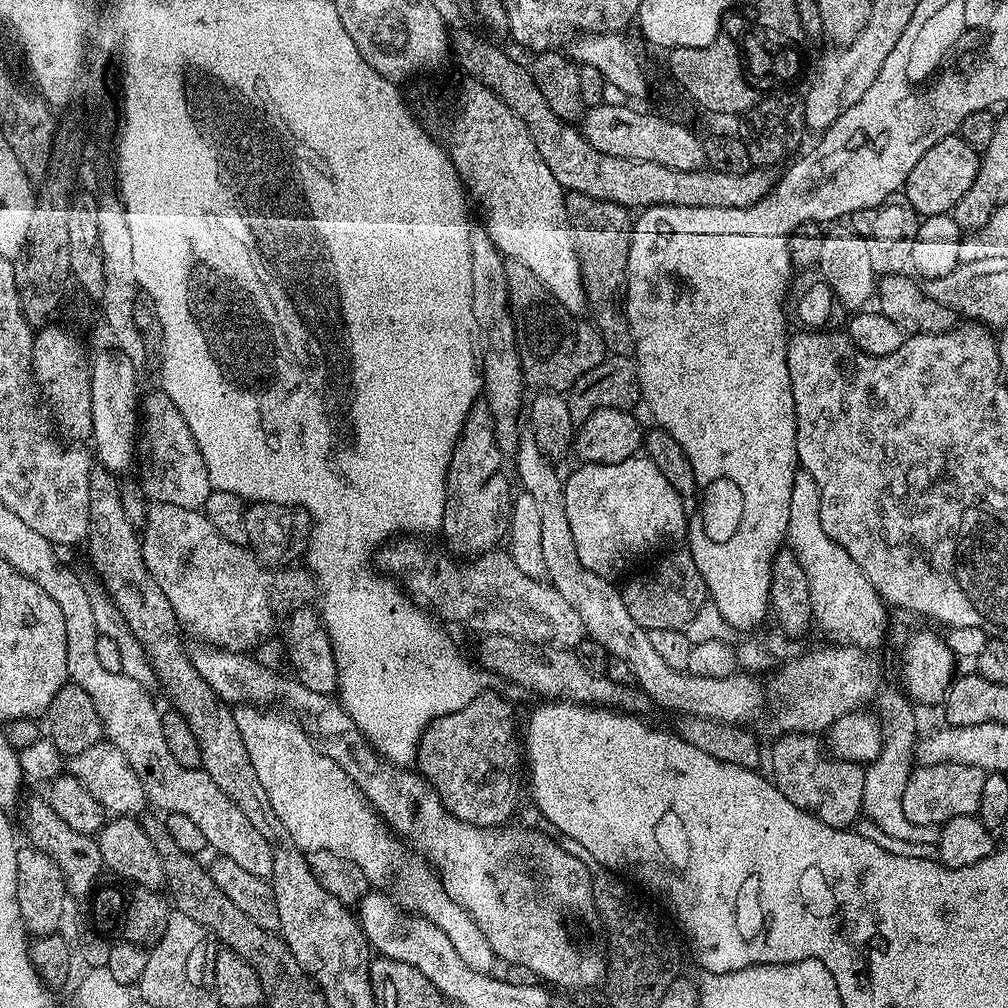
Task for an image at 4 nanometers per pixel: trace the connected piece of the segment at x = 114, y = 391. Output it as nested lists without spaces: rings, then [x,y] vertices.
[[[108,346],[105,352],[91,357],[92,427],[91,443],[96,444],[95,459],[99,467],[113,474],[124,474],[133,467],[138,452],[138,396],[136,400],[136,372],[138,365],[130,362],[122,350]]]

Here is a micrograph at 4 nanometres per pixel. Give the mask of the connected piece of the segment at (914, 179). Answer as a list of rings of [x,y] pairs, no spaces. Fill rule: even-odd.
[[[958,134],[942,138],[942,142],[934,142],[934,146],[922,154],[918,166],[910,170],[910,178],[906,178],[902,189],[903,199],[920,218],[951,213],[962,194],[974,186],[974,178],[980,169],[980,157],[981,153],[972,149]]]

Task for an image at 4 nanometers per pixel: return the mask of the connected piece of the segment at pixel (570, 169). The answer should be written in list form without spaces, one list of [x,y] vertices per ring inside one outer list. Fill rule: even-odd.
[[[460,28],[451,33],[450,52],[454,60],[456,56],[465,77],[485,84],[491,92],[498,94],[498,98],[502,98],[502,102],[506,102],[506,106],[510,106],[510,110],[514,110],[514,114],[518,114],[518,118],[522,118],[526,130],[530,130],[530,138],[534,138],[534,146],[538,146],[538,154],[542,154],[542,162],[550,166],[550,174],[554,174],[568,192],[621,204],[629,210],[643,210],[653,208],[655,204],[745,208],[754,206],[754,202],[772,189],[773,173],[759,166],[753,166],[746,174],[722,174],[711,170],[683,172],[658,166],[658,162],[653,160],[627,160],[602,154],[602,150],[594,150],[594,146],[586,142],[579,127],[558,118],[558,114],[546,106],[546,97],[542,90],[538,90],[538,82],[534,82],[531,71],[525,65],[523,68],[514,57],[507,56],[498,45],[483,40],[468,28]]]

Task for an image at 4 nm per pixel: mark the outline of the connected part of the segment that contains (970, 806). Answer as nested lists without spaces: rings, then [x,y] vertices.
[[[925,764],[917,767],[909,775],[908,784],[900,799],[902,814],[906,814],[906,818],[918,826],[939,826],[950,818],[976,816],[982,802],[985,775],[978,766],[965,764]]]

